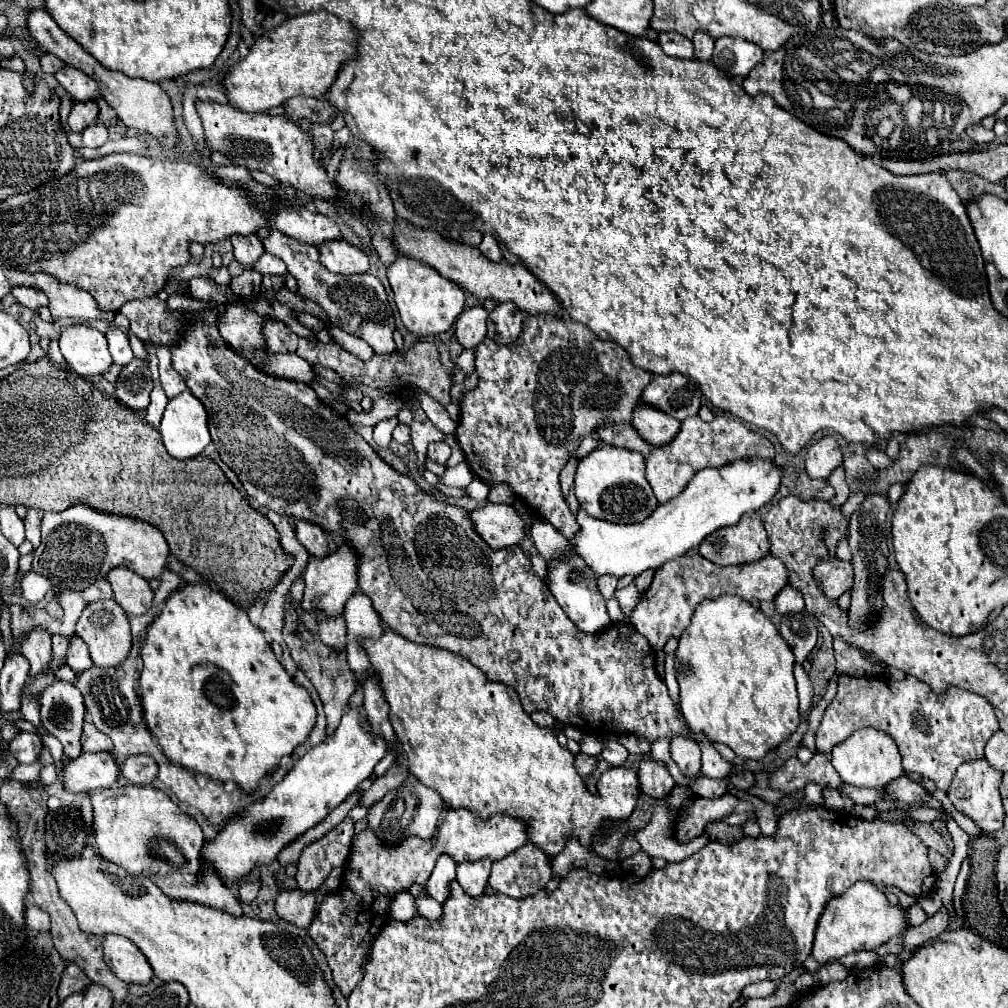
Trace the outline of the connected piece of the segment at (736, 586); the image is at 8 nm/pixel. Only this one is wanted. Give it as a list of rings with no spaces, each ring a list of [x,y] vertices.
[[[692,550],[676,560],[668,560],[656,570],[654,580],[650,588],[642,594],[642,600],[634,608],[630,622],[656,652],[662,652],[668,638],[678,638],[688,628],[694,608],[702,600],[708,598],[714,600],[722,594],[740,596],[748,602],[774,600],[776,592],[780,592],[784,584],[788,584],[786,566],[782,564],[782,560],[776,560],[772,554],[766,554],[758,562],[748,562],[740,566],[718,566],[700,556],[696,550]]]

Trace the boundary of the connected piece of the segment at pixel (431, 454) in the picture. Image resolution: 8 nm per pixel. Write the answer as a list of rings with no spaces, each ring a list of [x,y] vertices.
[[[432,442],[428,446],[428,458],[438,464],[444,464],[450,458],[450,446],[446,442]]]

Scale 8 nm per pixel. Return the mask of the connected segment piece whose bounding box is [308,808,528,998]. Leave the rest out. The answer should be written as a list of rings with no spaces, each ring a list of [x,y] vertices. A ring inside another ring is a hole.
[[[452,808],[442,818],[440,830],[436,836],[422,840],[420,836],[408,836],[400,844],[386,844],[380,840],[370,828],[362,830],[352,840],[352,850],[344,866],[340,890],[328,894],[308,928],[308,936],[326,956],[326,962],[332,970],[332,980],[340,988],[342,996],[348,998],[350,992],[364,976],[364,966],[368,964],[368,954],[372,948],[372,940],[380,932],[380,928],[390,920],[390,902],[396,894],[406,892],[412,884],[426,884],[438,856],[448,854],[456,864],[474,862],[482,858],[500,860],[514,852],[516,848],[528,842],[528,834],[524,832],[524,822],[512,816],[492,816],[488,820],[480,820],[472,816],[464,808]]]

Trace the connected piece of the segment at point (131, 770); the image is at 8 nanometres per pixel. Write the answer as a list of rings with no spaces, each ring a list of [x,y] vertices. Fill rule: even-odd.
[[[138,754],[138,756],[128,756],[124,760],[122,774],[132,784],[150,784],[156,778],[156,768],[158,764],[150,756]]]

